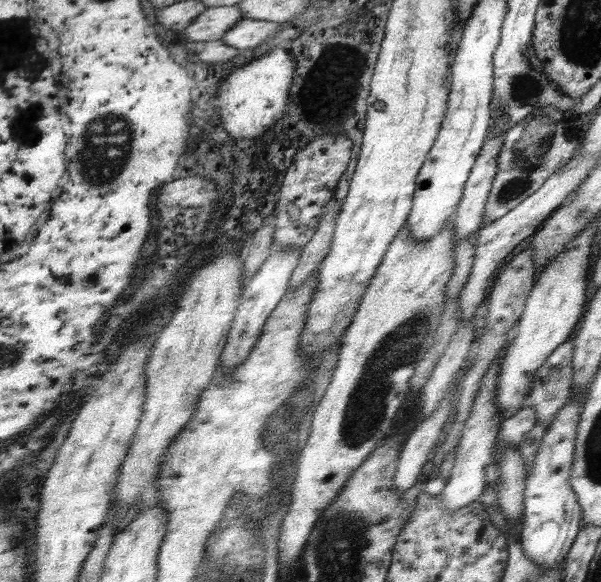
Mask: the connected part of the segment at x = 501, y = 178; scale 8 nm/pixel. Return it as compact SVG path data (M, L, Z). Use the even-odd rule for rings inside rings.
M544 104L532 115L526 117L517 126L512 126L505 133L500 155L497 157L498 171L494 178L493 190L485 205L485 217L497 220L533 196L539 188L573 159L581 147L581 141L566 139L564 113L552 104Z

